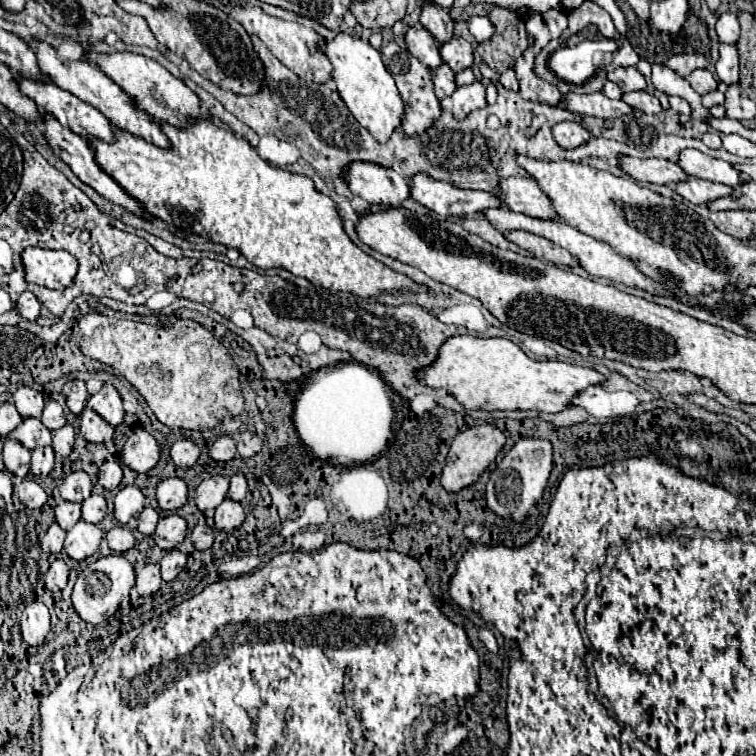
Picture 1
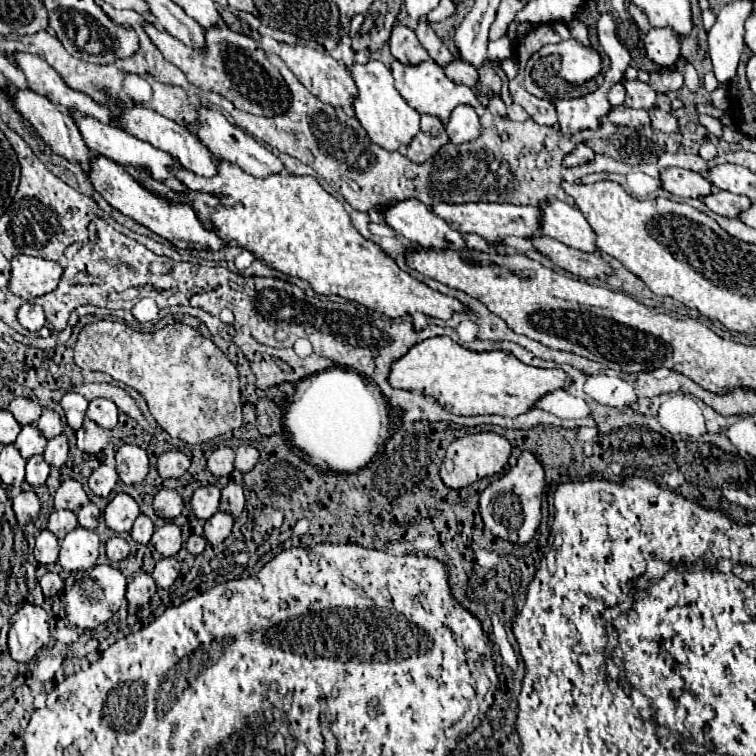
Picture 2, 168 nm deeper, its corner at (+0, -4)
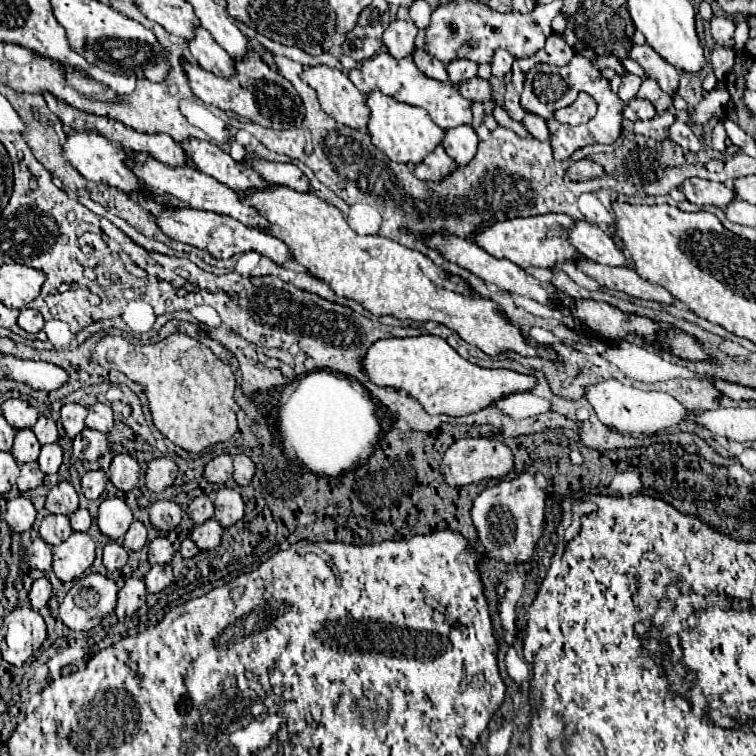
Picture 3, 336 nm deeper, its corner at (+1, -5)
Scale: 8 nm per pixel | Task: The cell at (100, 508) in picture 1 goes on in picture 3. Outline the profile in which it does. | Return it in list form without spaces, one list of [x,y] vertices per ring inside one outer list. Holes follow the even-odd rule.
[[[78,509],[70,515],[70,523],[72,523],[74,531],[88,531],[90,523],[92,523],[92,517],[90,517],[88,509]]]

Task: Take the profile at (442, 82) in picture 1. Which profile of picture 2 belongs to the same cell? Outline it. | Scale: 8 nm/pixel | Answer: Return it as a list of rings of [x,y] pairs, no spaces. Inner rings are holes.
[[[395,60],[395,62],[391,64],[391,74],[393,74],[393,78],[395,78],[395,88],[399,90],[399,94],[401,94],[401,96],[407,100],[407,104],[409,104],[411,108],[415,108],[419,114],[433,114],[433,116],[437,116],[441,122],[447,122],[449,116],[451,116],[451,112],[453,112],[453,108],[455,108],[457,104],[469,104],[469,106],[473,106],[478,116],[482,116],[487,111],[487,108],[475,98],[475,94],[473,94],[471,88],[463,86],[463,84],[451,82],[451,80],[445,76],[443,68],[437,66],[433,60],[421,62],[421,64],[417,64],[417,66],[405,66],[405,64],[401,64],[401,62]]]

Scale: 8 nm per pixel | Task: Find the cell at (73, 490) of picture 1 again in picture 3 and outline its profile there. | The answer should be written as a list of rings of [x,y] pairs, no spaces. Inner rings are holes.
[[[60,481],[48,491],[44,507],[48,513],[72,515],[78,509],[78,493],[68,481]]]

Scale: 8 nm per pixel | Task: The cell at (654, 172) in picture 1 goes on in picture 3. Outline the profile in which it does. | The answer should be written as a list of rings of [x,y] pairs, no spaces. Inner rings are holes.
[[[698,177],[686,179],[680,189],[686,195],[686,199],[696,205],[714,205],[724,209],[732,199],[736,199],[734,191],[724,183],[712,183]]]

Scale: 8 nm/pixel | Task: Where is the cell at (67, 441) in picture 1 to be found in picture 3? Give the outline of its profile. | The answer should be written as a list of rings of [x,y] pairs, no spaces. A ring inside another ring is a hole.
[[[52,443],[52,445],[44,445],[40,449],[40,455],[38,455],[38,465],[40,469],[50,475],[50,473],[56,473],[58,467],[62,465],[62,447],[58,443]]]

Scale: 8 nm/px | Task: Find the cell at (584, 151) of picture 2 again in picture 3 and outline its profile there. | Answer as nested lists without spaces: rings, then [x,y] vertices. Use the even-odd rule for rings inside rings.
[[[582,159],[582,161],[574,163],[570,167],[570,171],[566,173],[566,177],[570,181],[588,181],[588,179],[602,177],[602,175],[604,175],[604,169],[600,165],[596,165],[594,161],[590,161],[590,159]]]

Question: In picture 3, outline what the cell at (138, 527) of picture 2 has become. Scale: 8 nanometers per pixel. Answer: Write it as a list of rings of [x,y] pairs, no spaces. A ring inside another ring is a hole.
[[[132,521],[130,529],[124,535],[124,547],[126,551],[140,551],[146,545],[146,527],[142,521]]]

